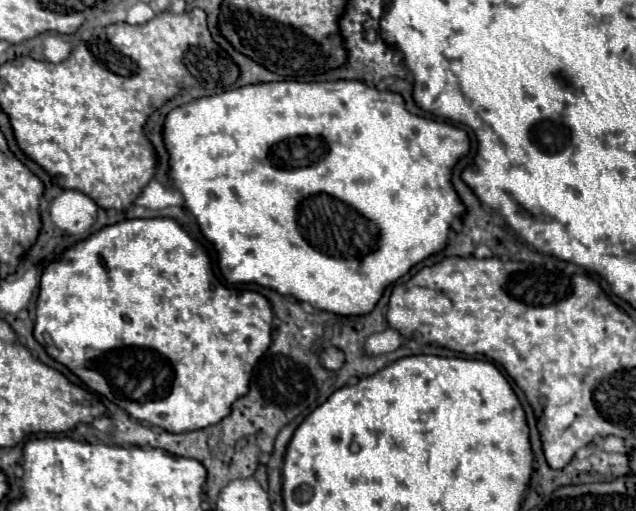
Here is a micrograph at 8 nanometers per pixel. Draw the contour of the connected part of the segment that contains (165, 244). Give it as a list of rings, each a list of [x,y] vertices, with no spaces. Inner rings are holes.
[[[156,217],[156,219],[128,219],[116,225],[104,227],[98,233],[90,235],[88,239],[76,243],[58,261],[50,263],[40,279],[34,337],[38,343],[46,347],[50,357],[66,365],[90,389],[102,393],[106,399],[126,409],[134,419],[138,421],[146,419],[154,427],[166,429],[170,433],[184,433],[184,431],[194,431],[194,429],[204,429],[208,425],[216,425],[218,421],[230,415],[232,403],[248,393],[252,369],[272,343],[272,321],[274,321],[272,305],[268,303],[264,295],[256,291],[232,291],[224,287],[212,271],[212,259],[208,251],[198,241],[194,241],[174,219]]]

